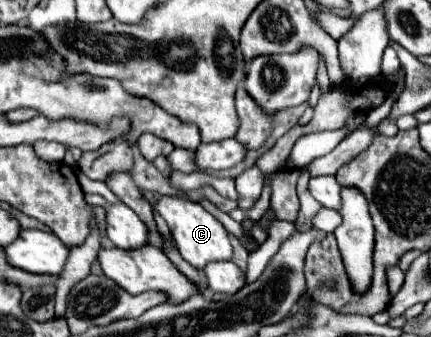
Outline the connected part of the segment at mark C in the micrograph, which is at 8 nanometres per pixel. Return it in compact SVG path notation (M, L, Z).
M161 196L155 204L155 210L161 214L161 218L167 222L177 246L179 246L179 254L183 256L183 260L187 260L191 266L199 268L205 266L207 262L213 260L229 260L233 250L231 250L231 242L227 236L227 230L223 228L223 224L209 214L201 204L183 198L183 196Z

